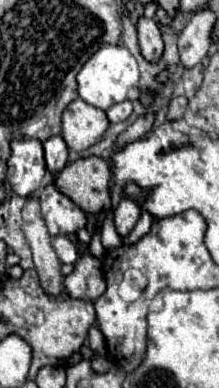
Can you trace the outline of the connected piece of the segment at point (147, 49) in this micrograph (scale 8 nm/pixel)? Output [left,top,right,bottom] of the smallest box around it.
[136,16,164,62]

